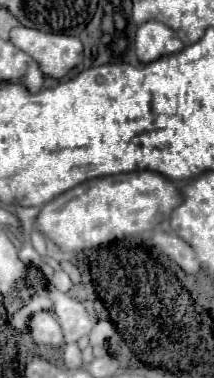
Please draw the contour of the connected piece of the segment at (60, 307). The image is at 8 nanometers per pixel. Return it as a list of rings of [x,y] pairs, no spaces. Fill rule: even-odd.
[[[47,286],[43,290],[51,302],[53,302],[53,312],[59,320],[59,326],[63,328],[63,336],[65,336],[65,342],[77,342],[79,338],[83,338],[85,334],[91,332],[93,328],[93,322],[85,310],[85,306],[71,298],[69,294],[65,292],[59,292],[55,290],[53,286]]]

